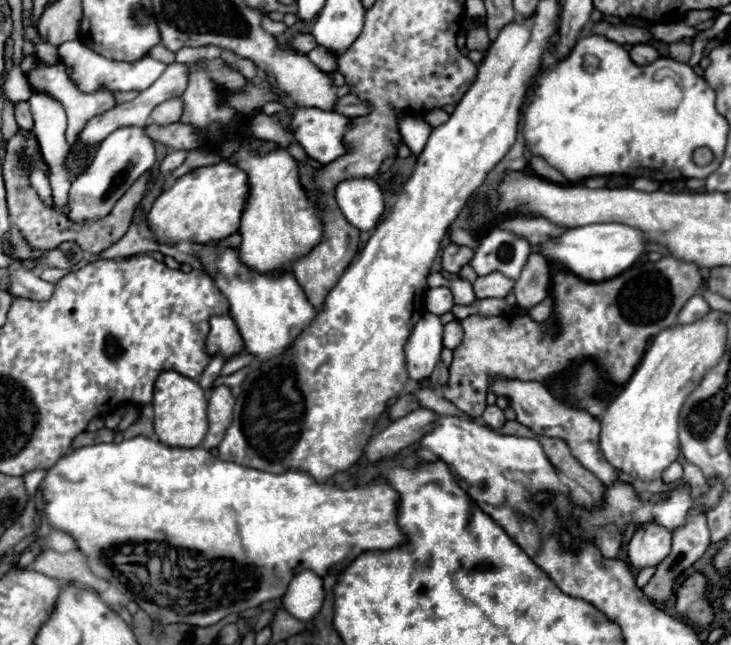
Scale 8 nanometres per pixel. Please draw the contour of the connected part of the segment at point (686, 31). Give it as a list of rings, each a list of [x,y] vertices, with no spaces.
[[[676,22],[676,24],[656,24],[656,26],[650,26],[648,28],[652,38],[654,40],[660,40],[660,42],[666,42],[666,44],[672,44],[672,42],[678,42],[678,40],[684,40],[684,38],[694,38],[696,36],[696,30],[684,22]]]

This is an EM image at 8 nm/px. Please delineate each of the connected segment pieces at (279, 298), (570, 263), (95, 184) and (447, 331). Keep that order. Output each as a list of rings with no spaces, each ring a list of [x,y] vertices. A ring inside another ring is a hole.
[[[192,244],[196,256],[202,260],[206,274],[222,290],[230,302],[230,316],[234,318],[244,348],[256,360],[270,360],[270,356],[280,356],[290,344],[310,326],[310,320],[316,316],[316,308],[308,302],[304,290],[296,282],[292,272],[286,272],[278,278],[262,276],[252,272],[238,260],[236,248],[224,248],[216,244]]]
[[[588,224],[566,230],[560,238],[542,244],[546,258],[562,262],[570,272],[584,280],[610,280],[630,268],[646,252],[646,234],[626,224]]]
[[[128,126],[114,130],[104,142],[100,142],[88,168],[72,180],[68,194],[68,220],[76,224],[86,224],[108,216],[114,204],[130,188],[130,184],[134,184],[144,172],[148,172],[154,166],[154,162],[154,144],[148,136],[144,136],[142,128]]]
[[[452,320],[444,326],[444,346],[454,350],[462,342],[462,326],[458,320]]]

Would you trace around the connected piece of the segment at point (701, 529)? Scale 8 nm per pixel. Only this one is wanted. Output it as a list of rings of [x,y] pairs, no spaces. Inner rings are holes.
[[[696,508],[690,512],[686,526],[678,528],[672,536],[672,552],[656,566],[654,576],[650,578],[650,582],[642,588],[644,596],[652,602],[666,602],[672,594],[674,594],[674,586],[678,582],[678,578],[706,552],[710,544],[710,534],[708,534],[708,526],[706,526],[706,516],[702,514],[702,508]]]

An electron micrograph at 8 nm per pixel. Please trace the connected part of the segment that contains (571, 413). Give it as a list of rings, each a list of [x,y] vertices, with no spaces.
[[[494,376],[490,380],[488,386],[490,394],[496,396],[504,396],[510,400],[514,412],[516,412],[516,420],[524,426],[528,426],[530,430],[534,430],[536,434],[544,434],[544,436],[554,436],[554,438],[562,438],[572,454],[580,460],[580,464],[584,468],[588,468],[590,472],[594,472],[604,486],[612,484],[616,480],[616,470],[604,460],[600,448],[598,448],[598,432],[600,432],[600,422],[598,418],[590,416],[584,410],[576,410],[576,408],[568,408],[564,402],[556,400],[548,388],[540,382],[524,382],[518,378],[506,378],[506,376]]]

